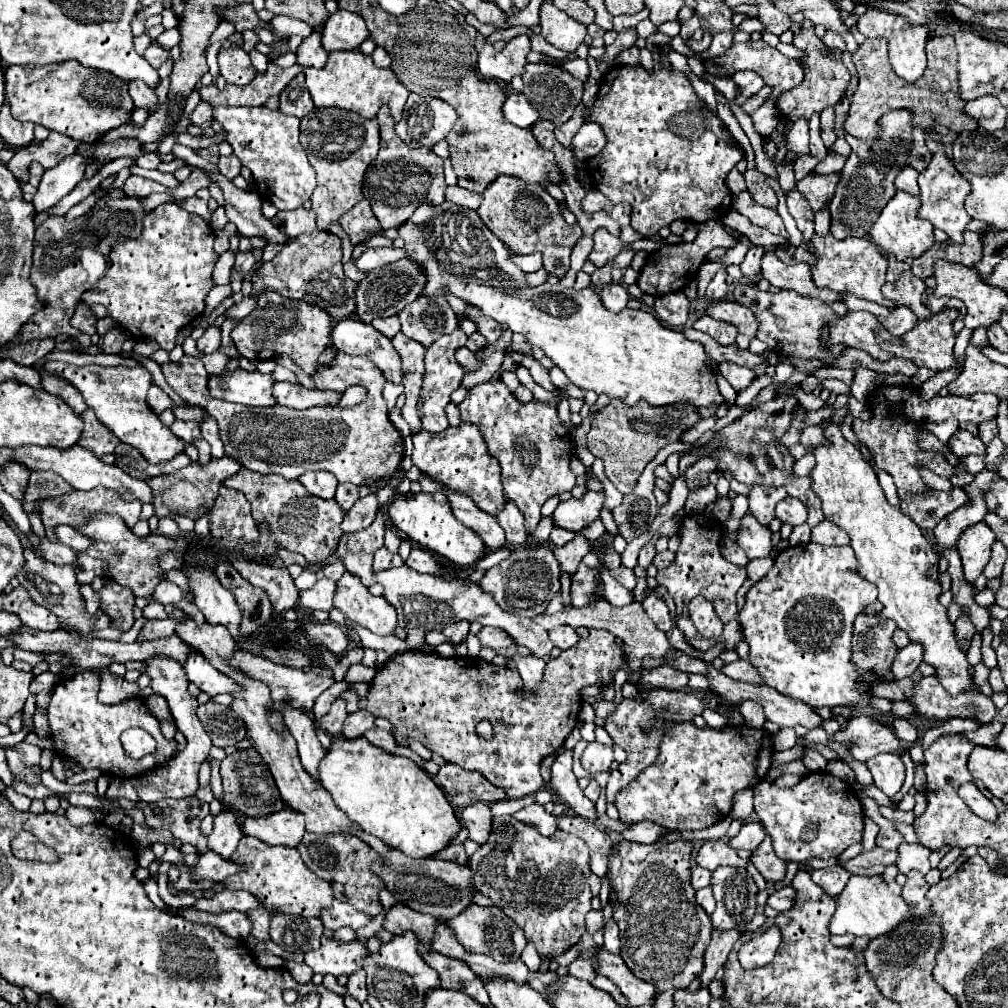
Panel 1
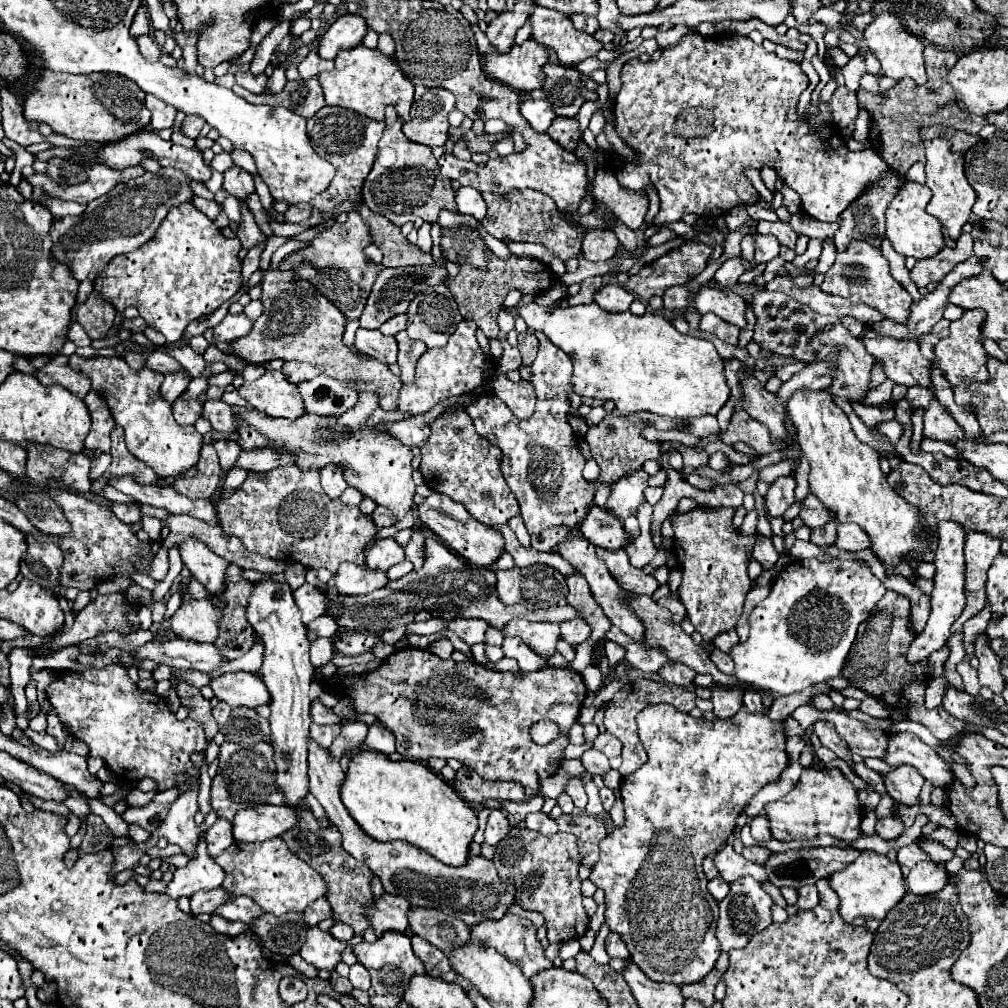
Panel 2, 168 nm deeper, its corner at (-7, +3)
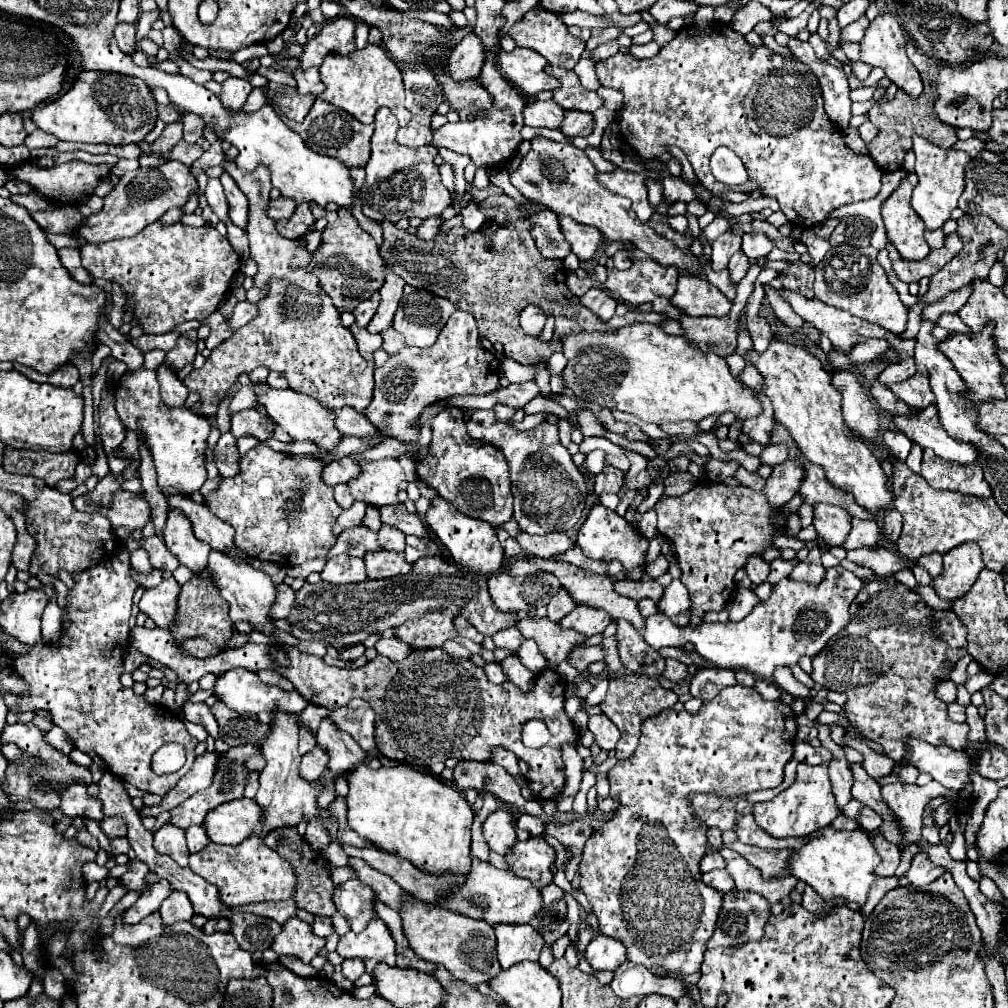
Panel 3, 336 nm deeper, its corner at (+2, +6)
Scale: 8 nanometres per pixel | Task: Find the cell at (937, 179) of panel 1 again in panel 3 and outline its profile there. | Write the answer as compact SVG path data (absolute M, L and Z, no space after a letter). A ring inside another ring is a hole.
M913 136L913 152L917 156L915 174L919 176L919 184L913 190L911 206L923 218L929 230L937 230L949 220L949 214L957 208L957 200L961 198L965 190L965 166L967 166L969 156L953 148L943 150L921 136Z

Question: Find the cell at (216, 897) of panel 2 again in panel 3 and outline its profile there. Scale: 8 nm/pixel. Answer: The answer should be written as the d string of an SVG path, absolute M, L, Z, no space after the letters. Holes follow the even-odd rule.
M173 890L169 894L169 898L161 904L159 912L161 912L161 918L163 918L165 924L173 924L173 922L179 922L179 920L191 920L193 906L191 906L187 894Z

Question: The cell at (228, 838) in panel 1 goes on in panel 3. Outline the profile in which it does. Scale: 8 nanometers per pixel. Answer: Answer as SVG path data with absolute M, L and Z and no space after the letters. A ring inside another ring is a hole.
M189 826L185 832L187 832L187 848L191 854L203 850L209 844L209 836L205 834L203 826Z

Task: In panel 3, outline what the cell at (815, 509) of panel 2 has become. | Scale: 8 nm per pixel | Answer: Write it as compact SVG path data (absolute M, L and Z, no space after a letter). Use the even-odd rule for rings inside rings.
M813 506L813 526L817 534L831 546L841 546L851 530L851 518L839 506Z

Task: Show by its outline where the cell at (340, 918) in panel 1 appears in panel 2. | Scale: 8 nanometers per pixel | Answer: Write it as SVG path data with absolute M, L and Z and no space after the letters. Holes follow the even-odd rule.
M326 897L316 899L312 905L308 905L302 911L302 915L304 915L306 925L318 925L322 919L328 919L330 917L330 905L326 905Z

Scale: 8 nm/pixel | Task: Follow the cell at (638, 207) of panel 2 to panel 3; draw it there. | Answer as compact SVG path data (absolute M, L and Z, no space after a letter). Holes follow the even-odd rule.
M627 170L597 174L597 182L601 182L601 186L605 186L609 192L625 196L633 202L633 212L637 214L637 218L649 220L655 210L649 206L649 200L647 200L645 178L659 178L659 174L653 170L643 170L639 174L627 172Z

